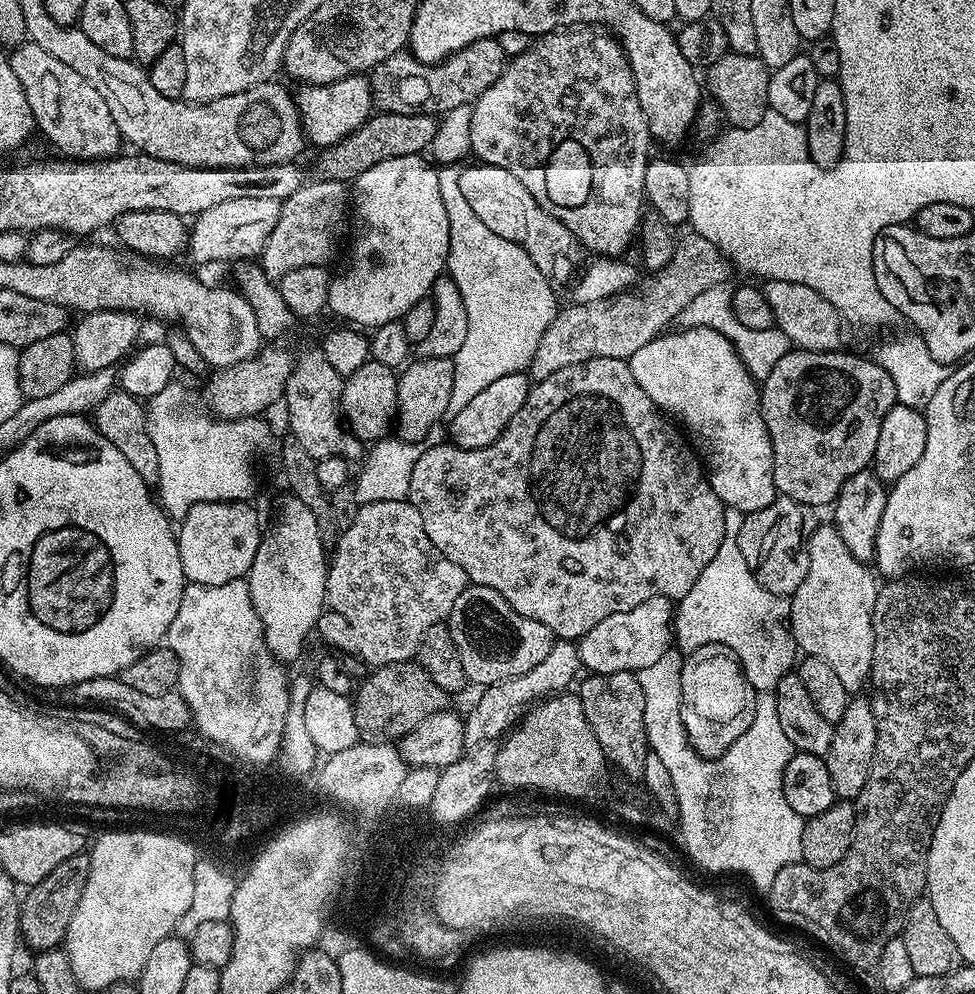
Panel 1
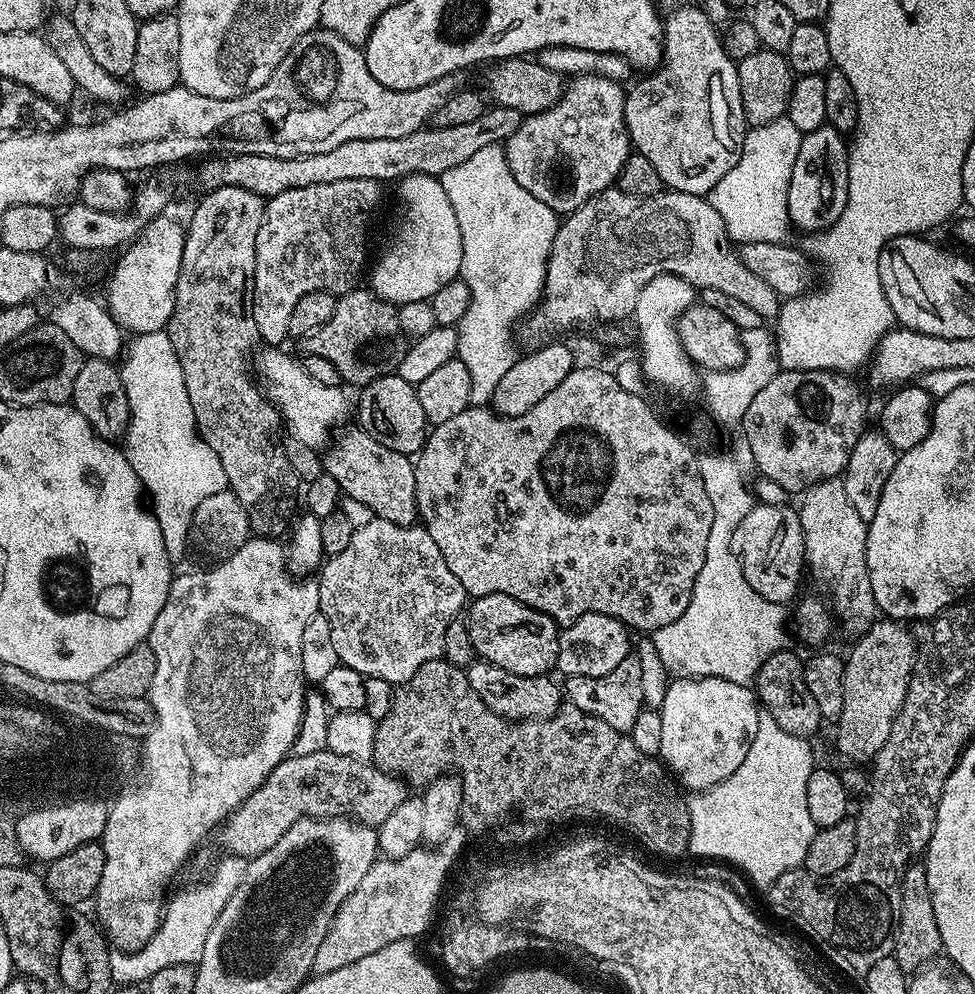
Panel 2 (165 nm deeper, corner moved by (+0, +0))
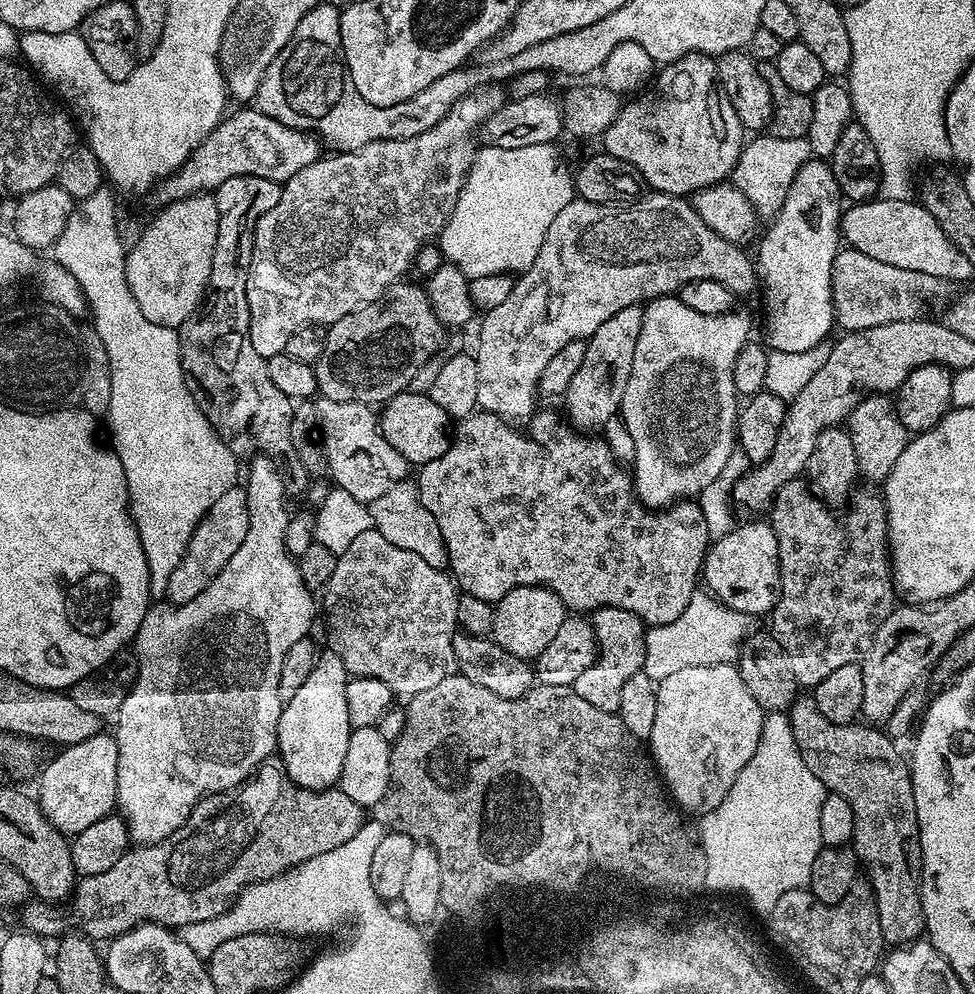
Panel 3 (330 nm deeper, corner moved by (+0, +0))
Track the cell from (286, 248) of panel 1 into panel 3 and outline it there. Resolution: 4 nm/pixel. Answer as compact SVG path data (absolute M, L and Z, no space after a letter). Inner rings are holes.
M488 84L485 88L474 90L466 94L438 122L438 126L430 126L426 134L414 134L414 138L409 140L379 140L370 142L353 152L336 152L335 154L321 155L320 159L315 160L306 170L298 170L294 178L284 181L280 189L278 206L274 210L266 210L262 218L258 218L252 237L252 257L250 258L250 270L246 278L246 302L250 306L250 346L258 350L265 358L284 351L286 342L290 342L290 334L294 334L300 328L309 326L330 326L346 314L357 312L360 308L365 308L370 302L374 302L387 290L391 284L397 283L400 276L407 268L413 267L417 253L429 242L435 241L440 235L440 231L446 226L454 206L458 202L458 194L468 177L470 166L474 162L478 151L478 137L481 135L484 124L506 103L506 92L503 87L495 84Z

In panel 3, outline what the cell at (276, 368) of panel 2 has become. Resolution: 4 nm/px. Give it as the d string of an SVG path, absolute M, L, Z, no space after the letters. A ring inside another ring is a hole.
M321 399L319 401L318 415L320 417L320 435L324 446L324 453L328 459L328 472L332 476L331 483L337 488L346 490L349 494L354 494L362 503L371 505L373 500L382 498L400 480L409 479L410 465L390 442L380 432L378 416L369 405L359 404L351 400L350 402L334 402L333 400Z

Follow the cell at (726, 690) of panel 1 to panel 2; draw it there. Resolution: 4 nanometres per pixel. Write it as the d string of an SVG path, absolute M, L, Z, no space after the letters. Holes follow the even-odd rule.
M699 676L693 680L673 679L658 711L662 718L659 759L666 765L667 771L692 792L702 792L706 788L718 786L730 778L738 766L742 766L750 750L750 742L754 742L754 734L758 734L758 718L762 715L761 705L751 687L738 686L738 682L726 682L726 678L713 676Z

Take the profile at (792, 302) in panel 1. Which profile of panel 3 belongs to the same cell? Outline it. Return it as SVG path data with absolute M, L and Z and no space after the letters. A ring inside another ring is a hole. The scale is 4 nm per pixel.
M652 192L623 204L572 200L559 212L558 218L550 222L538 258L534 258L532 265L513 283L510 298L506 298L502 306L483 313L480 341L474 349L478 362L479 407L509 422L527 421L537 411L538 385L550 358L570 342L587 341L606 318L614 318L614 314L626 310L626 306L643 305L660 296L671 296L679 293L686 282L698 282L702 278L722 282L722 286L738 298L757 291L756 265L753 257L744 252L747 251L741 245L731 244L714 234L683 196Z

